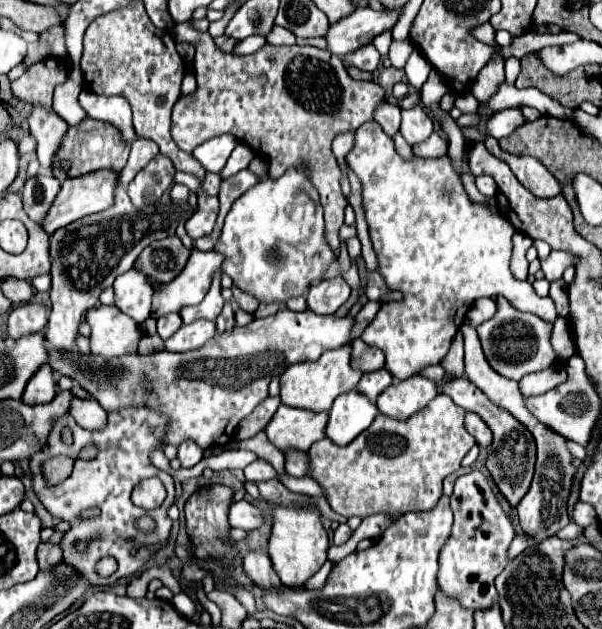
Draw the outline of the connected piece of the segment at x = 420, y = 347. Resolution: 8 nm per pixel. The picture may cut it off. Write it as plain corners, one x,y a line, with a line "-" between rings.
369,121
355,131
355,145
347,153
345,161
359,177
363,187
363,211
373,249
379,259
379,273
385,277
391,289
397,289
405,295
401,303
381,305
375,319
361,335
367,345
379,347
385,353
385,367
393,377
407,379
429,365
437,365
445,357
445,351
449,351
451,339
459,331
469,307
483,295
503,295
515,309
529,311
551,323
558,318
555,305
549,297
539,297
529,281
519,281
511,275
511,237
515,229
511,223
507,223
507,219
503,219
497,207
469,199
451,157
405,161
397,155
393,139
385,135
381,125

